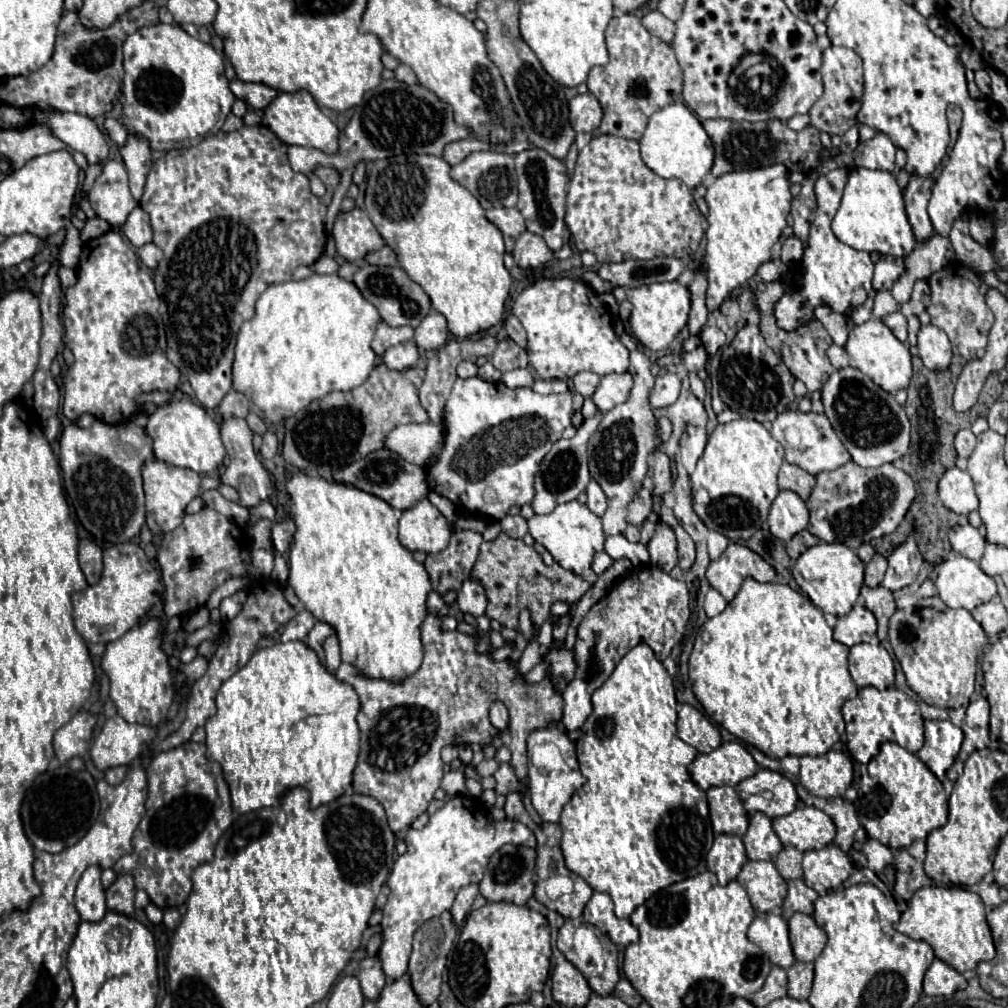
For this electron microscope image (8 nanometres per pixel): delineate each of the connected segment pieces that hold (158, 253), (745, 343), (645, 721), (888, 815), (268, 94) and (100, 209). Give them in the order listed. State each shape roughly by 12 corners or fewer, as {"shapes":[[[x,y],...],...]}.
{"shapes":[[[153,243],[139,247],[143,265],[155,269],[163,251]],[[745,325],[719,367],[723,403],[773,421],[795,377]],[[627,651],[577,739],[567,869],[627,919],[707,871],[673,681]],[[883,743],[860,780],[871,839],[905,849],[947,823],[927,765]],[[239,79],[229,83],[235,97],[253,109],[265,109],[277,89],[263,83],[245,83]],[[113,159],[89,191],[89,203],[111,227],[137,205],[127,169]]]}

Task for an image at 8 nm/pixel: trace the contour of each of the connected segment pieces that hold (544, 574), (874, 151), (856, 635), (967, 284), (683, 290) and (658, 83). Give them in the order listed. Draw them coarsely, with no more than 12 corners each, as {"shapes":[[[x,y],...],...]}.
{"shapes":[[[501,533],[483,541],[471,579],[487,617],[539,629],[555,601],[575,605],[585,579]],[[885,133],[853,153],[865,169],[895,169],[895,145]],[[857,603],[837,619],[833,639],[847,647],[871,641],[875,615]],[[955,263],[933,273],[931,323],[953,353],[983,357],[993,313],[979,275]],[[679,281],[625,289],[635,339],[667,349],[687,325]],[[639,17],[607,27],[589,91],[599,131],[639,141],[679,99],[683,69]]]}

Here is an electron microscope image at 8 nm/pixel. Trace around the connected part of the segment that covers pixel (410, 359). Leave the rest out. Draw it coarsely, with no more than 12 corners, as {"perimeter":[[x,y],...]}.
{"perimeter":[[415,341],[385,351],[389,369],[409,369],[419,359]]}

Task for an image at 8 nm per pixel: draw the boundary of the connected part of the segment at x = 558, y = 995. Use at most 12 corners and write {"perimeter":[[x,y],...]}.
{"perimeter":[[569,961],[551,973],[553,999],[585,1007],[591,989]]}

